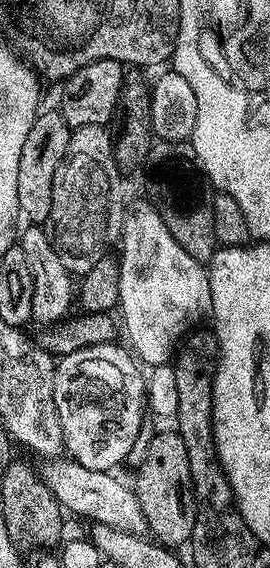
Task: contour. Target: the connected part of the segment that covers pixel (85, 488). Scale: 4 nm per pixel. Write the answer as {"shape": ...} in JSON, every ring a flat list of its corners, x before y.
{"shape":[[54,459,44,469,46,485,56,495,58,504,67,514,75,513,78,517,87,517,90,523,107,525,124,533,142,535,147,532,144,511,138,502,133,488,114,478,113,472,104,469,89,469,73,459]]}

